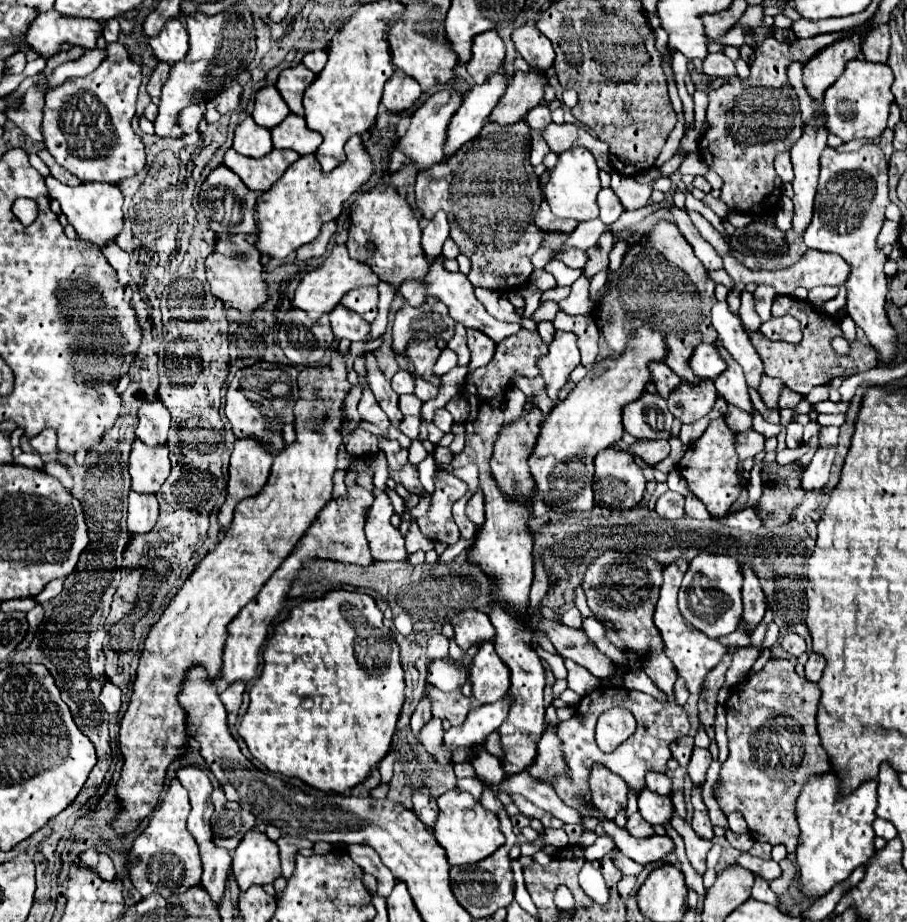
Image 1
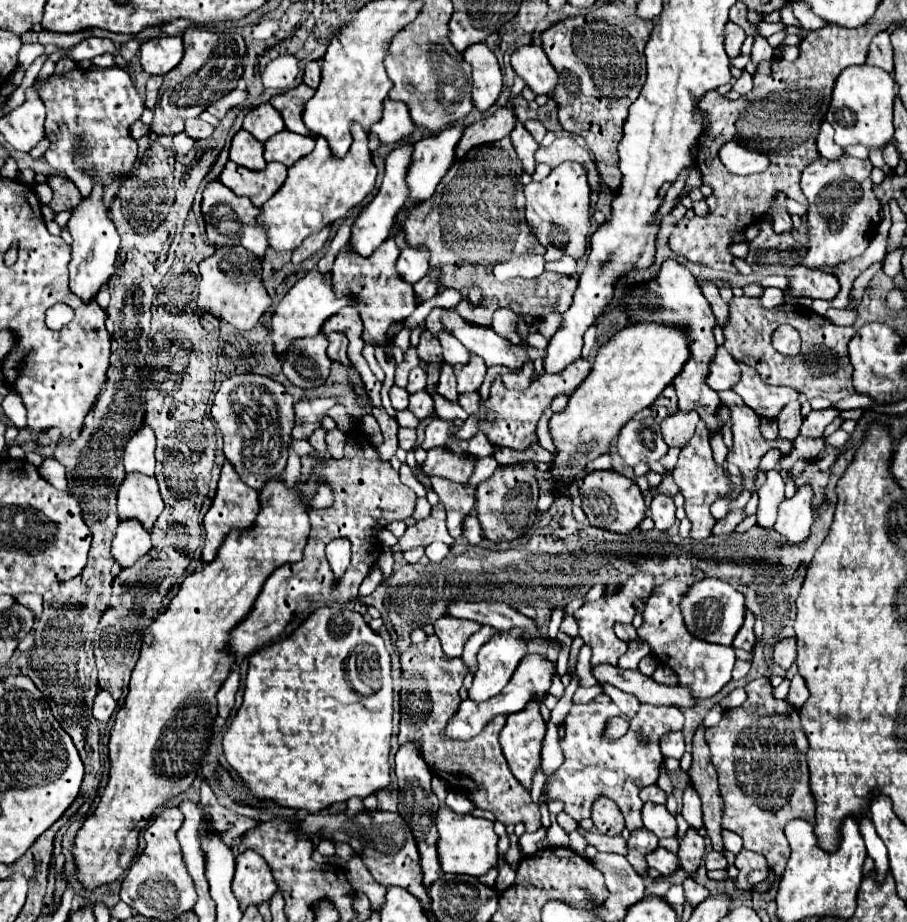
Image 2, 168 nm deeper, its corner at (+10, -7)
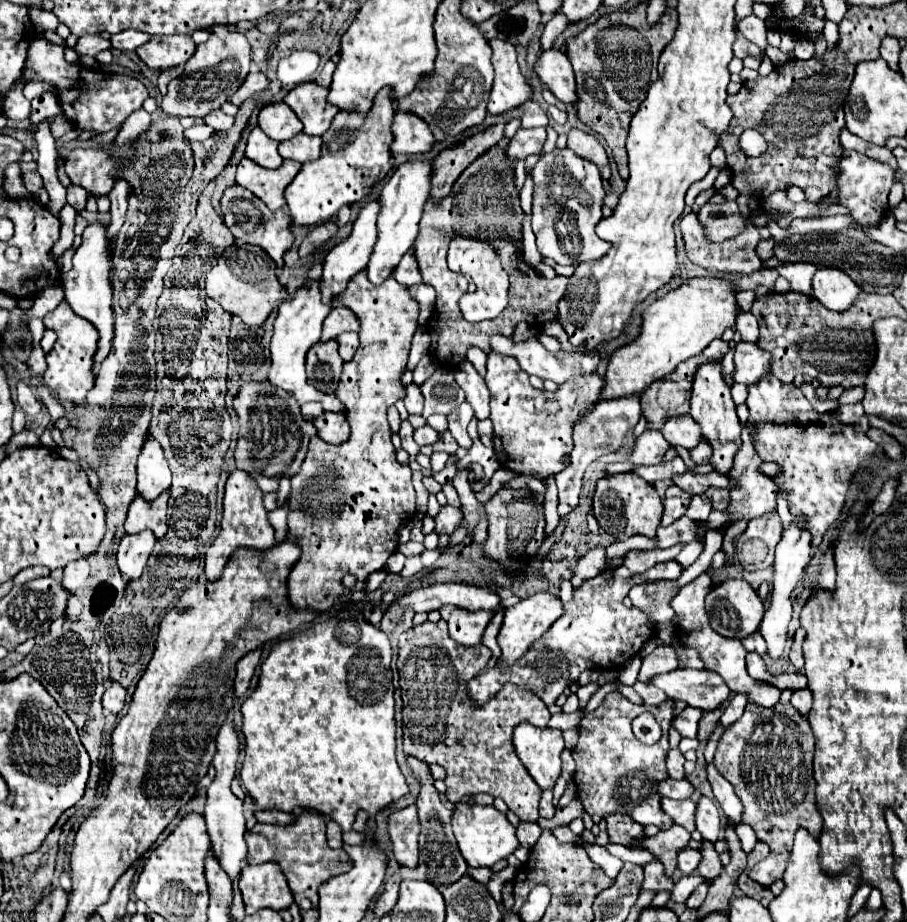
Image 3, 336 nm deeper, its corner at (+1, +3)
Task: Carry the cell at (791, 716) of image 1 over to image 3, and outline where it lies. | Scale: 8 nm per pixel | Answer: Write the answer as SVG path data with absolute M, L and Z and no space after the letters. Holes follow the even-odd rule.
M748 704L742 718L736 720L734 724L730 724L718 742L718 748L714 754L714 764L716 764L718 772L734 786L736 796L742 800L742 806L744 806L742 822L750 824L754 828L758 840L762 840L770 846L768 858L758 862L750 870L750 878L760 882L766 888L782 878L790 852L792 852L792 840L794 840L796 828L804 826L814 836L818 836L822 830L822 814L816 806L816 792L814 792L816 782L814 782L812 758L814 758L812 726L798 710L794 710L792 704L776 704L772 708L760 708L760 706ZM774 716L778 718L778 724L782 730L774 730L774 726L776 726Z

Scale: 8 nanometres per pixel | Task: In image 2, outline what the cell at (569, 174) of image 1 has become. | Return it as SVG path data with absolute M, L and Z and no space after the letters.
M563 162L561 166L553 168L551 174L541 180L541 182L529 182L525 186L525 212L527 212L527 224L531 228L531 234L547 248L545 252L545 262L555 262L561 260L561 256L571 256L579 260L585 254L587 248L587 236L591 234L591 206L589 206L589 184L585 176L585 168L577 162Z

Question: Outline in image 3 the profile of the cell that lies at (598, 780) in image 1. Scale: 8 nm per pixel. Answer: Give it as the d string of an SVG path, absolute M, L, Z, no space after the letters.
M628 814L606 816L606 828L610 834L610 842L624 844L624 846L630 844L630 838L642 836L642 826L638 822L634 822Z

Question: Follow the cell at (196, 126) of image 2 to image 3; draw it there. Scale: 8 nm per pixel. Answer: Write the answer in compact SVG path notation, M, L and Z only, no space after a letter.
M214 110L214 112L210 112L210 114L204 116L204 124L212 126L214 130L228 130L234 124L234 118L232 116L226 116L220 110Z

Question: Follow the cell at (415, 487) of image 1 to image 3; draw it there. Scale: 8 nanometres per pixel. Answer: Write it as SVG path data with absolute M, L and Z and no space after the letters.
M360 270L356 278L352 278L346 290L338 296L338 302L350 308L360 318L360 348L354 358L344 364L344 372L340 378L340 386L336 396L344 404L346 420L350 426L350 440L332 446L322 438L314 436L310 440L310 448L302 470L292 476L290 490L290 514L288 514L288 532L298 538L302 546L302 556L308 566L300 566L294 578L288 580L288 600L296 610L314 610L322 612L332 606L340 595L347 594L348 589L340 586L342 574L356 574L358 582L349 591L361 591L366 586L366 578L370 572L384 568L386 560L398 546L398 524L404 518L412 518L416 514L416 494L412 486L412 470L396 460L396 450L390 442L390 426L387 420L388 406L392 406L398 398L404 398L404 386L400 384L402 370L408 362L410 342L418 328L418 302L410 296L410 290L396 282L396 278L388 276L386 282L374 286L366 270Z

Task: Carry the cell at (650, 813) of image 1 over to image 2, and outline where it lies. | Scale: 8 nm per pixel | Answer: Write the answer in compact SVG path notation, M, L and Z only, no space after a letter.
M647 802L643 806L643 824L645 824L647 830L657 834L659 838L677 834L677 820L675 820L675 816L669 814L669 810L665 806L659 806L659 804Z

